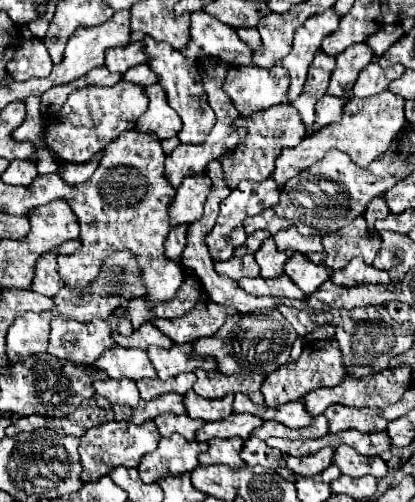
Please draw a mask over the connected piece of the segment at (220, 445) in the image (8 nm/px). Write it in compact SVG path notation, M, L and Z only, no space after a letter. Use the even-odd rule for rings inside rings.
M233 437L233 439L215 439L209 441L209 451L199 455L201 465L229 465L229 467L245 467L245 461L241 459L241 449L243 449L243 439Z

